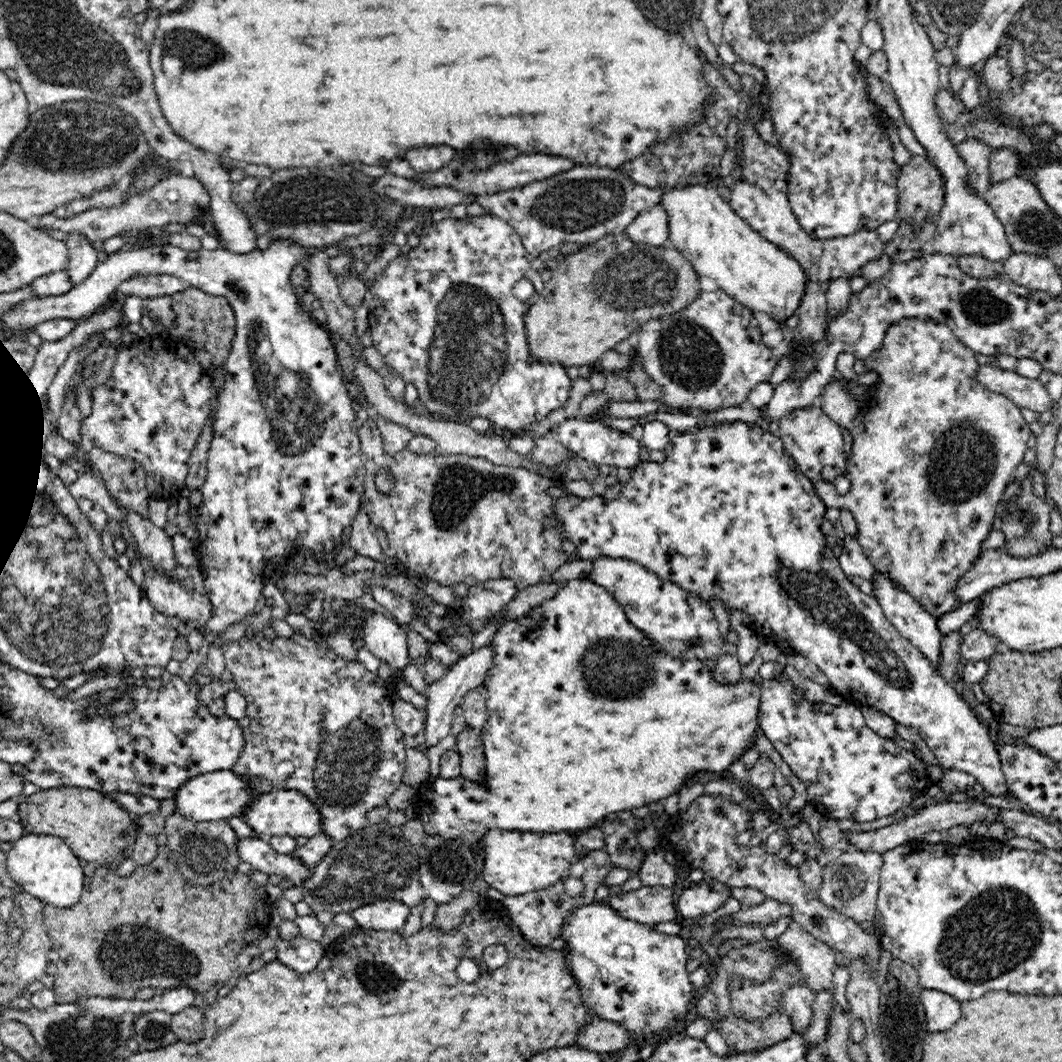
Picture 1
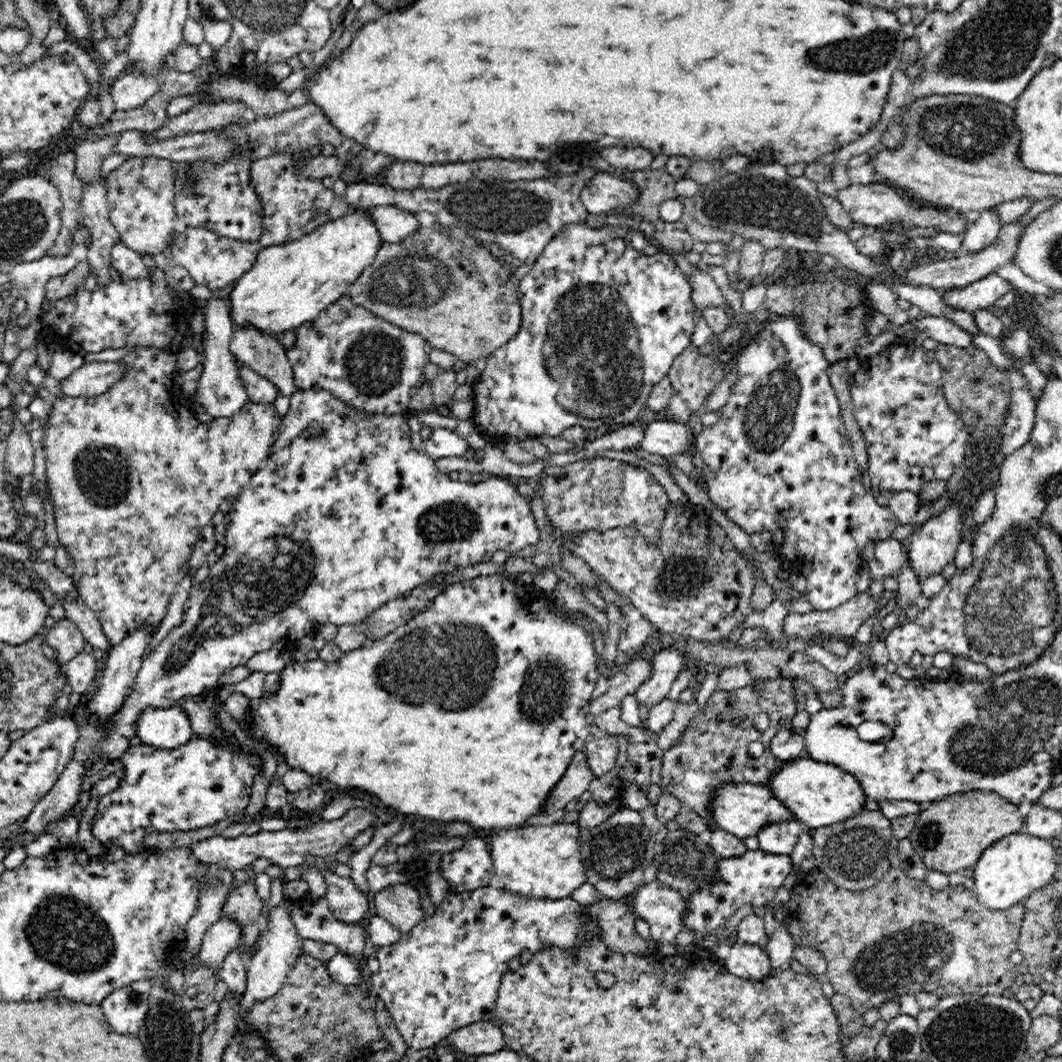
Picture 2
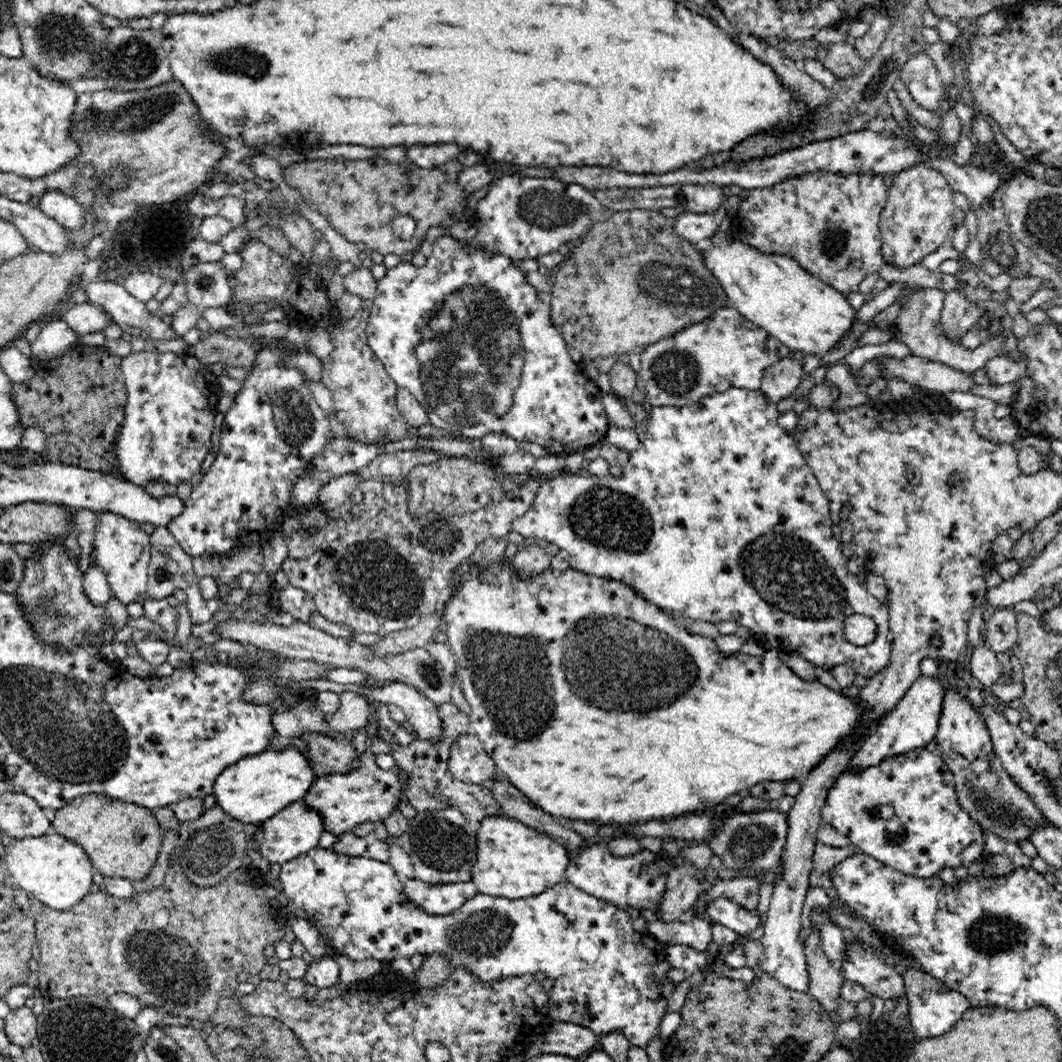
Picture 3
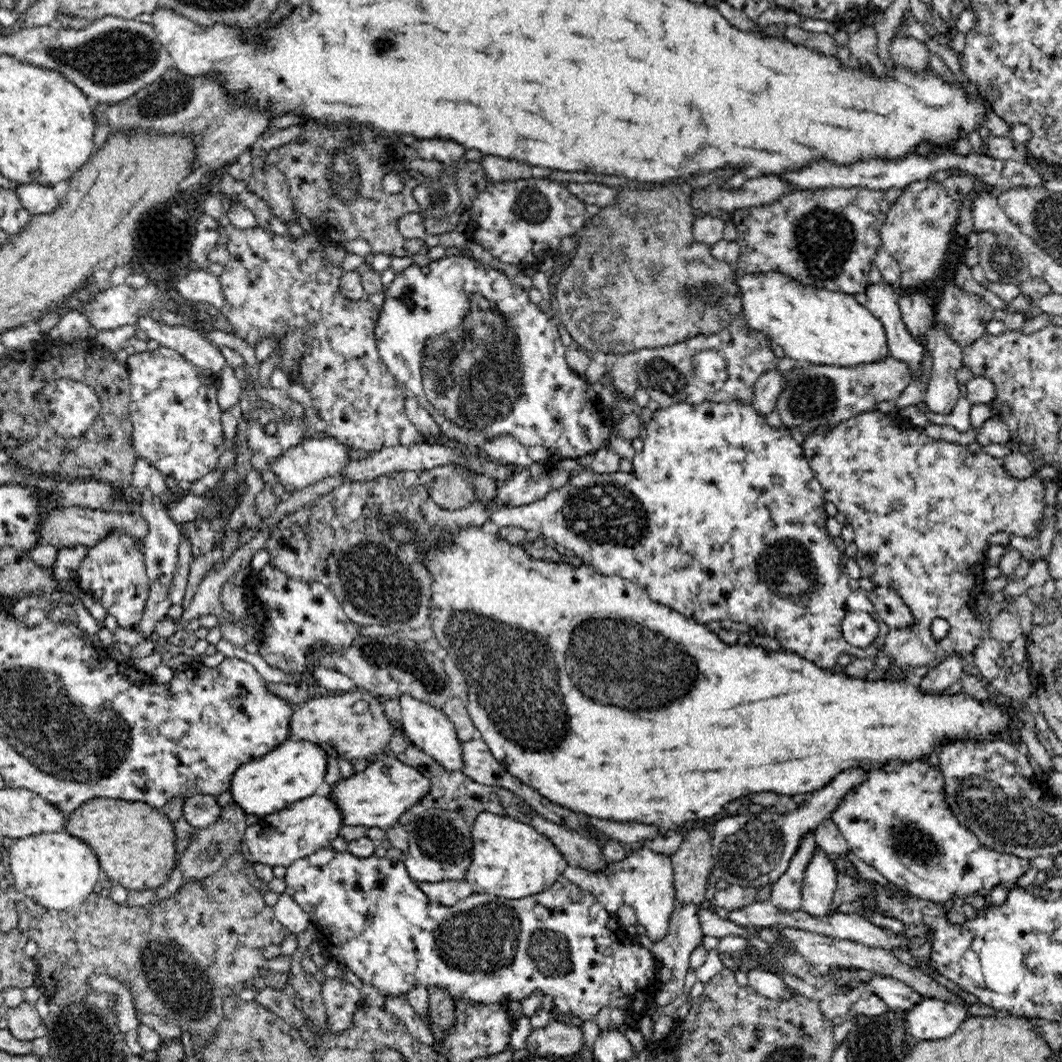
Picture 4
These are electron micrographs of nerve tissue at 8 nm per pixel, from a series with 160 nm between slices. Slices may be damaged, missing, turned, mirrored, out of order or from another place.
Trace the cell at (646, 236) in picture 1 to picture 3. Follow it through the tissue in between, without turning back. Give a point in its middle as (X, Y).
(693, 226)

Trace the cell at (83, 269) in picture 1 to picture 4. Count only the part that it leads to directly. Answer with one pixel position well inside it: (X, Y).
(37, 199)

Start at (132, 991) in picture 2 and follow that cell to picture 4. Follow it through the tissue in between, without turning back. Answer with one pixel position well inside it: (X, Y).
(932, 1019)

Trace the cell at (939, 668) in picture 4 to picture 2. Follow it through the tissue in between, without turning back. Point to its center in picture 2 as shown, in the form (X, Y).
(166, 727)

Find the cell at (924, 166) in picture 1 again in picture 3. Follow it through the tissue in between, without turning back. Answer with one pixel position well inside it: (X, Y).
(919, 212)

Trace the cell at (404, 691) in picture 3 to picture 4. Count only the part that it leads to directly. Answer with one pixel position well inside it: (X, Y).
(429, 728)

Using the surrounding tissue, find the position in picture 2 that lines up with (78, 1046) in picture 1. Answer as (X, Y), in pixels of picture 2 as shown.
(983, 1046)

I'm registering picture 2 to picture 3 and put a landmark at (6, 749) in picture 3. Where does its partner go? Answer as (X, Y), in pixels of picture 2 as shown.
(1055, 749)

